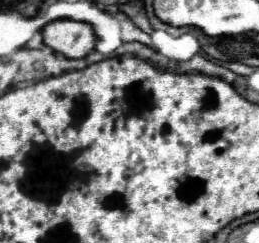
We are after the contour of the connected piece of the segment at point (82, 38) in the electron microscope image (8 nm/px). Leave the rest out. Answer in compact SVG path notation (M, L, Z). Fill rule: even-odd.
M73 19L49 21L43 27L43 43L67 59L85 57L95 47L95 33L89 23Z

